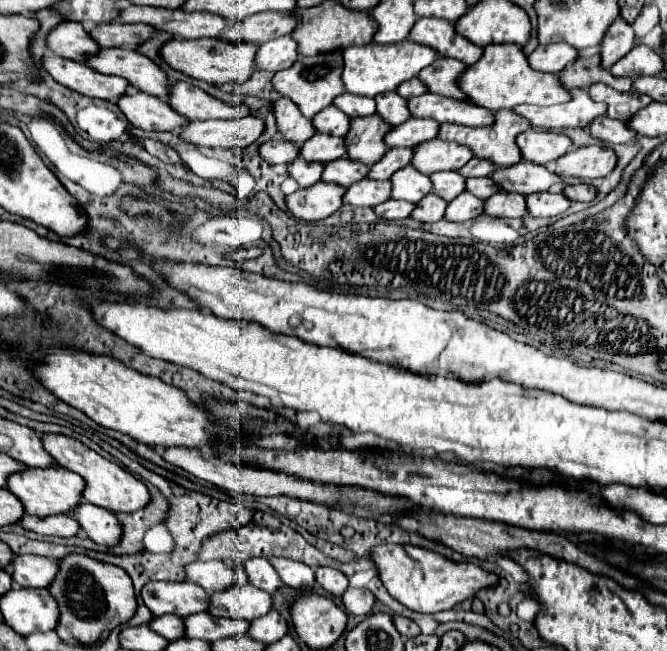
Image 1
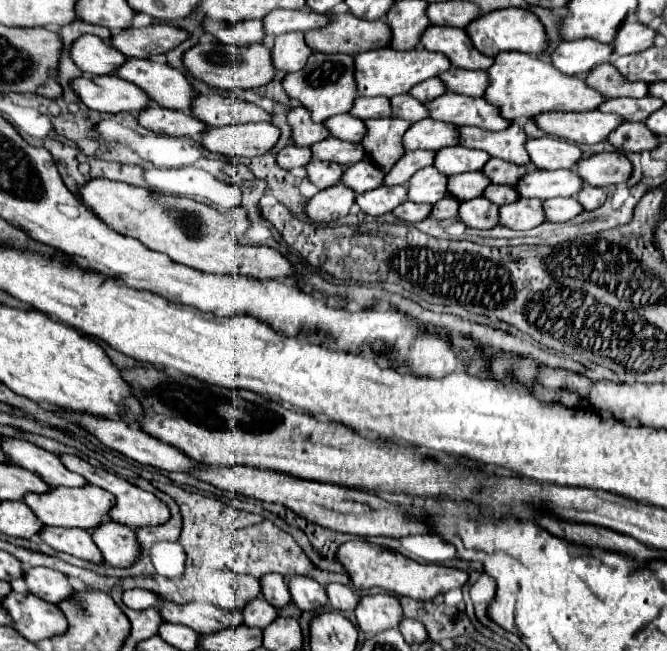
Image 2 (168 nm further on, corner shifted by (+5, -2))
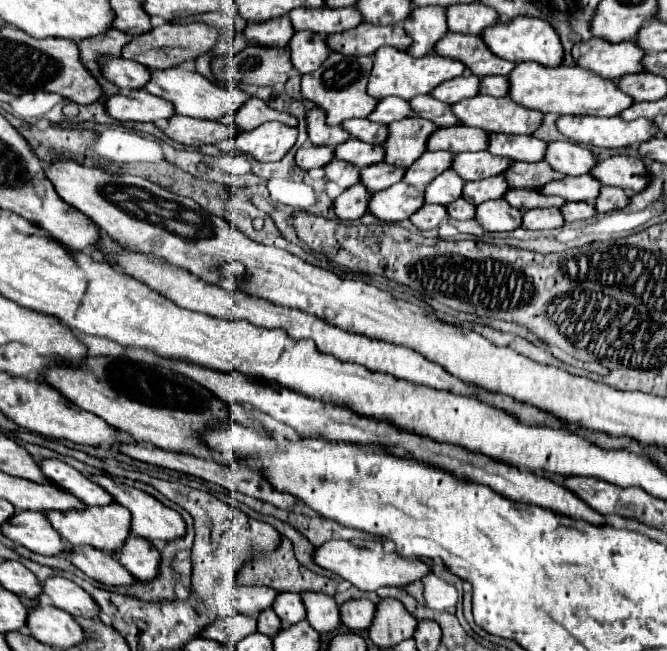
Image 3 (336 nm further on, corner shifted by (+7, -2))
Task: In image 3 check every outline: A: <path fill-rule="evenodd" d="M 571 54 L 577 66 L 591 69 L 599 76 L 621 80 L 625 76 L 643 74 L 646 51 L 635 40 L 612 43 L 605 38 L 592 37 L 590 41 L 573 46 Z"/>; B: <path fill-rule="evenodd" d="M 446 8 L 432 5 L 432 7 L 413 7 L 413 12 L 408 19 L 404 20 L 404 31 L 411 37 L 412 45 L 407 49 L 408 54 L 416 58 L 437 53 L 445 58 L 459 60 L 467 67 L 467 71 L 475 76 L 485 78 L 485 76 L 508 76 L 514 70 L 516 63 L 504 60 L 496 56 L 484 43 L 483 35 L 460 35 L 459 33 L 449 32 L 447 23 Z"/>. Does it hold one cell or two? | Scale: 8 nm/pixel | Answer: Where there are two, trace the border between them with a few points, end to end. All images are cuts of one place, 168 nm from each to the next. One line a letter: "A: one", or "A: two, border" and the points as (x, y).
A: one
B: two, border (448, 30), (435, 44), (435, 52)

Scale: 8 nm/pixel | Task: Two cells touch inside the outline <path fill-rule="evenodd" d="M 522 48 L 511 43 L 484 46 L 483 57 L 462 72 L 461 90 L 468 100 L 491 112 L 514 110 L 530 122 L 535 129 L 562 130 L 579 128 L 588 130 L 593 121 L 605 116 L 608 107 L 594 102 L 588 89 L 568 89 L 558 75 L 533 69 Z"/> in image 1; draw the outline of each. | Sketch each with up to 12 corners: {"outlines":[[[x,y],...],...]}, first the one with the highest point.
{"outlines":[[[511,43],[484,46],[460,75],[491,112],[570,102],[559,76]],[[588,89],[552,106],[520,105],[514,112],[535,129],[588,130],[608,107]]]}

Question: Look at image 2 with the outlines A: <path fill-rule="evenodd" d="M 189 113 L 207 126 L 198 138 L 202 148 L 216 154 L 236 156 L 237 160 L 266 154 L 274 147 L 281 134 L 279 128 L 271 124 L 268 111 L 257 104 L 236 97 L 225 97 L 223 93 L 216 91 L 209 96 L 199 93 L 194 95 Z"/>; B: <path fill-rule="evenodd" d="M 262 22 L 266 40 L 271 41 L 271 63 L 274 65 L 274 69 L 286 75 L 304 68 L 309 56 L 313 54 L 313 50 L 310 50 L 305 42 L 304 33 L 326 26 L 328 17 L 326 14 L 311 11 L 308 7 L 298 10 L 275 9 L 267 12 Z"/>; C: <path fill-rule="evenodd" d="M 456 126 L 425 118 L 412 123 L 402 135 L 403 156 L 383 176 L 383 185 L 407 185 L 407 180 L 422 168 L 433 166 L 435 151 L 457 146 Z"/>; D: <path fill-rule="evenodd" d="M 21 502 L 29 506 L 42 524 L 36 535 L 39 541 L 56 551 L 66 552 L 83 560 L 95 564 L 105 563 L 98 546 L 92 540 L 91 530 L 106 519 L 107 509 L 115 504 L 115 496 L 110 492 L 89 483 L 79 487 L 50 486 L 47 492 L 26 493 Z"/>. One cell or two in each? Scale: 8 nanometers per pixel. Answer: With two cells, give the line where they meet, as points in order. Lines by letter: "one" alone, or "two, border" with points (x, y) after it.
A: two, border (270, 121), (247, 121), (245, 123), (207, 127)
B: two, border (303, 33), (301, 31), (280, 33), (271, 41)
C: two, border (405, 151), (418, 148), (434, 151)
D: two, border (42, 525), (84, 527), (90, 531)

